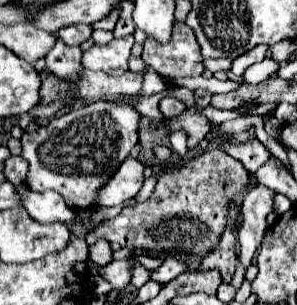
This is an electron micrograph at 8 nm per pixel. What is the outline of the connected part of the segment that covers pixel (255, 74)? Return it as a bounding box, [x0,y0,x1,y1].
[244,58,278,84]

